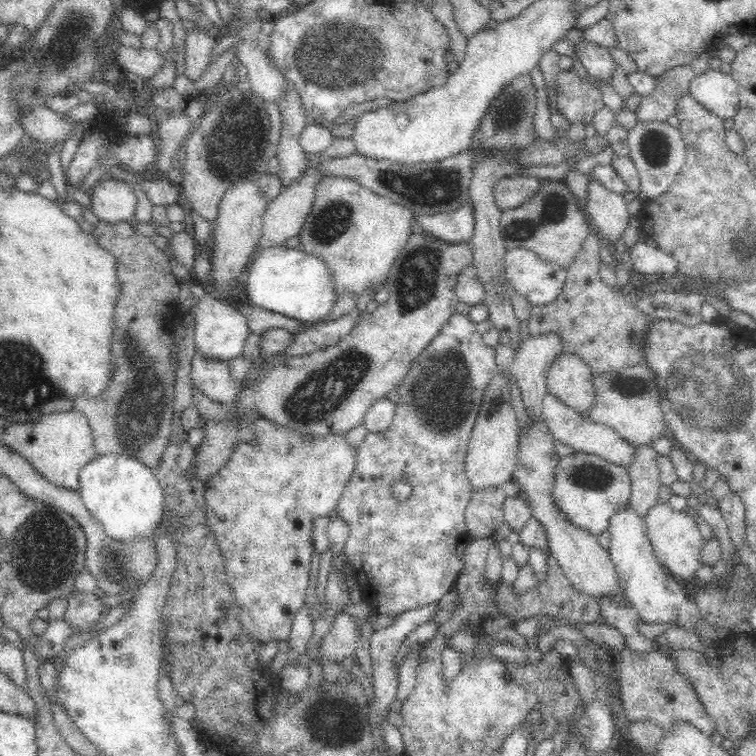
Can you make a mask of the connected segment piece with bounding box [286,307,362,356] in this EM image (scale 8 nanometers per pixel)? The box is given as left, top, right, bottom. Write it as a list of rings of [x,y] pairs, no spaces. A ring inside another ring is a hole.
[[[356,307],[348,314],[338,318],[338,320],[316,324],[312,328],[300,331],[296,335],[294,344],[286,353],[288,355],[297,354],[302,356],[302,354],[314,352],[318,348],[337,344],[345,336],[348,336],[351,330],[354,330],[361,318],[360,310]]]

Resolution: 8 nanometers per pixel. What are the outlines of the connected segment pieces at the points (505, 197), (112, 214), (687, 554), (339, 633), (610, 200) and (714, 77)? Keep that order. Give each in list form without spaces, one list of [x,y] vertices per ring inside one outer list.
[[[504,177],[495,188],[496,205],[503,212],[520,208],[528,200],[542,190],[542,180],[539,178]]]
[[[108,176],[95,182],[88,195],[92,212],[101,222],[118,224],[135,217],[137,198],[130,185]]]
[[[659,500],[656,504],[652,504],[652,508],[648,510],[644,519],[657,561],[671,577],[686,585],[691,585],[694,572],[698,569],[701,548],[705,545],[696,525],[695,517],[691,516],[690,511],[678,512],[667,502]]]
[[[346,611],[338,613],[332,630],[321,640],[321,654],[332,663],[340,663],[355,653],[360,634],[356,617]]]
[[[589,184],[588,195],[586,218],[600,239],[613,249],[630,224],[627,202],[622,195],[610,192],[600,184]]]
[[[711,67],[692,78],[689,92],[702,106],[726,120],[732,118],[738,110],[738,88],[731,73]]]

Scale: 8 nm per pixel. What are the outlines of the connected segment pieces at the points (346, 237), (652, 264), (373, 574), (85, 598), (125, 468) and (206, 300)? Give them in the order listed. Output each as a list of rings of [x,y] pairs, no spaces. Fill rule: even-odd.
[[[346,176],[324,177],[302,234],[302,248],[324,258],[334,273],[337,293],[364,293],[372,283],[376,292],[386,282],[388,271],[406,246],[415,214],[400,204],[376,194]]]
[[[647,242],[637,243],[630,252],[633,268],[636,272],[642,274],[665,274],[666,272],[674,272],[678,263],[674,259],[674,255],[670,255],[656,244]]]
[[[455,312],[448,318],[444,327],[440,329],[438,336],[424,349],[424,352],[412,363],[411,371],[404,377],[401,385],[396,389],[401,395],[397,400],[398,406],[394,422],[390,425],[388,430],[384,432],[368,433],[363,442],[357,445],[358,450],[358,464],[354,469],[351,479],[345,486],[343,493],[340,495],[339,501],[336,505],[336,514],[338,519],[344,521],[348,525],[348,536],[344,542],[343,558],[349,559],[352,566],[352,572],[357,578],[359,589],[363,600],[372,608],[373,612],[378,615],[378,619],[391,620],[395,619],[397,615],[401,615],[405,611],[413,611],[416,609],[426,609],[430,606],[436,606],[439,600],[451,590],[452,584],[456,582],[460,570],[462,570],[463,558],[465,555],[464,546],[466,546],[470,534],[468,533],[466,519],[467,506],[471,501],[471,494],[473,486],[469,481],[465,462],[467,459],[467,446],[478,408],[480,408],[480,400],[482,400],[482,390],[486,388],[488,380],[492,380],[494,370],[496,370],[496,363],[494,361],[494,349],[490,348],[483,340],[475,328],[475,324],[467,316],[467,314],[460,314]],[[401,473],[409,476],[413,489],[411,497],[403,503],[398,503],[389,496],[390,484],[396,480],[396,476]]]
[[[75,592],[68,596],[64,620],[72,626],[88,627],[98,621],[104,611],[102,599],[90,592]]]
[[[96,453],[95,456],[78,472],[78,488],[87,504],[88,510],[94,512],[94,516],[104,524],[106,534],[114,540],[130,540],[134,536],[144,534],[157,535],[158,520],[162,516],[164,508],[164,495],[162,487],[152,468],[140,458],[130,453]]]
[[[206,292],[199,298],[193,314],[194,332],[192,332],[192,337],[194,337],[195,355],[223,363],[240,356],[249,330],[240,312],[237,312],[228,302],[216,297],[214,292]]]

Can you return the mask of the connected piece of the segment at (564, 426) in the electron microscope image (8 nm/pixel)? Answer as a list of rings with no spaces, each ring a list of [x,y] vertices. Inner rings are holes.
[[[549,390],[546,391],[543,398],[543,415],[543,420],[554,438],[570,445],[575,452],[598,455],[598,457],[618,466],[624,467],[631,464],[633,449],[627,441],[618,436],[613,428],[594,422],[586,415],[581,415]]]

